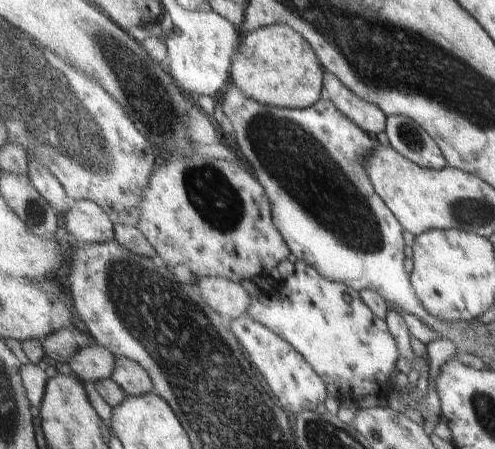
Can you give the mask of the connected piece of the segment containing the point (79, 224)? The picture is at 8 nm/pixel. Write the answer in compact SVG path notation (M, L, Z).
M76 201L66 217L67 231L80 244L109 243L116 238L110 214L95 201Z

